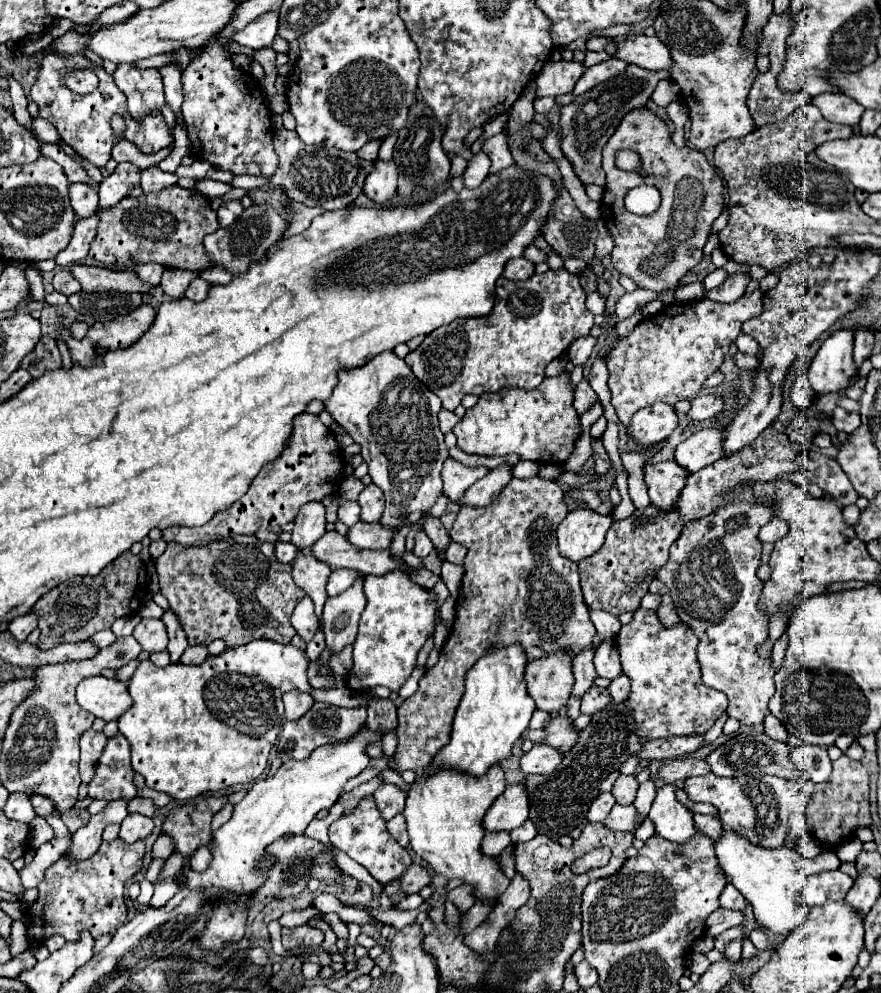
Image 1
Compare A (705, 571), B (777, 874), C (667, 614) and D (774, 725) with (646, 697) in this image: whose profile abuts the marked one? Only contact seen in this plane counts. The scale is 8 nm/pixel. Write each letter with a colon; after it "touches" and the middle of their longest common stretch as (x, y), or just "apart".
A: touches (700, 667)
B: apart
C: touches (662, 623)
D: apart

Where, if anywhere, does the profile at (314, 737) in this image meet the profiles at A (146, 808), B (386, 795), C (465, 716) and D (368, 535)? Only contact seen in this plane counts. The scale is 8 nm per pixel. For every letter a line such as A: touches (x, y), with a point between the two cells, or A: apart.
A: apart
B: apart
C: apart
D: apart

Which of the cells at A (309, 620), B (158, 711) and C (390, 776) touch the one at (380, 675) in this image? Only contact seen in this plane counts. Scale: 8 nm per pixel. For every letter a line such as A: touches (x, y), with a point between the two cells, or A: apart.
A: apart
B: touches (352, 690)
C: apart

